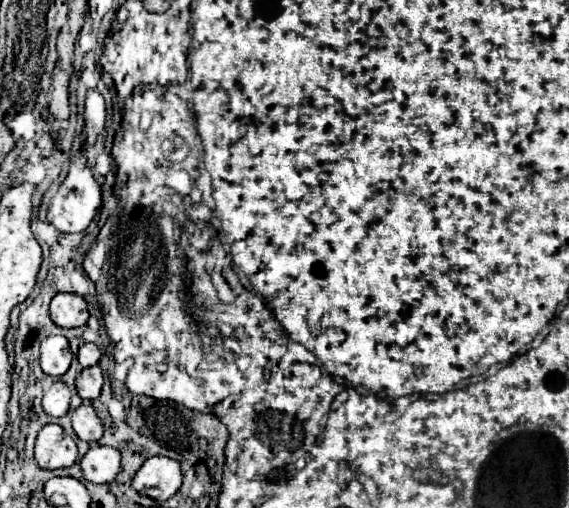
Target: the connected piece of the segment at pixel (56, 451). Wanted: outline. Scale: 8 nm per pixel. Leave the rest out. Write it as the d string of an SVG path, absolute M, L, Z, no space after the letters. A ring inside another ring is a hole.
M48 424L36 438L36 462L44 470L68 468L78 460L76 442L58 424Z

